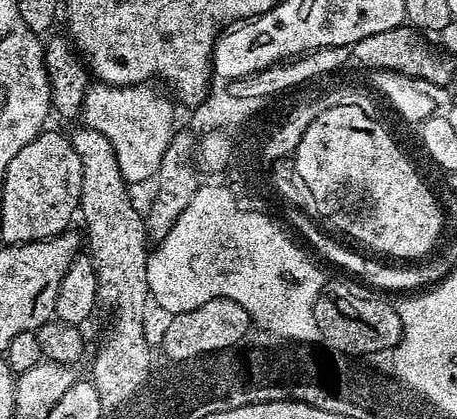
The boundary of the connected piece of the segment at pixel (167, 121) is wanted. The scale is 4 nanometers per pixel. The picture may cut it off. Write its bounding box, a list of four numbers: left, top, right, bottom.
[80,83,176,185]

